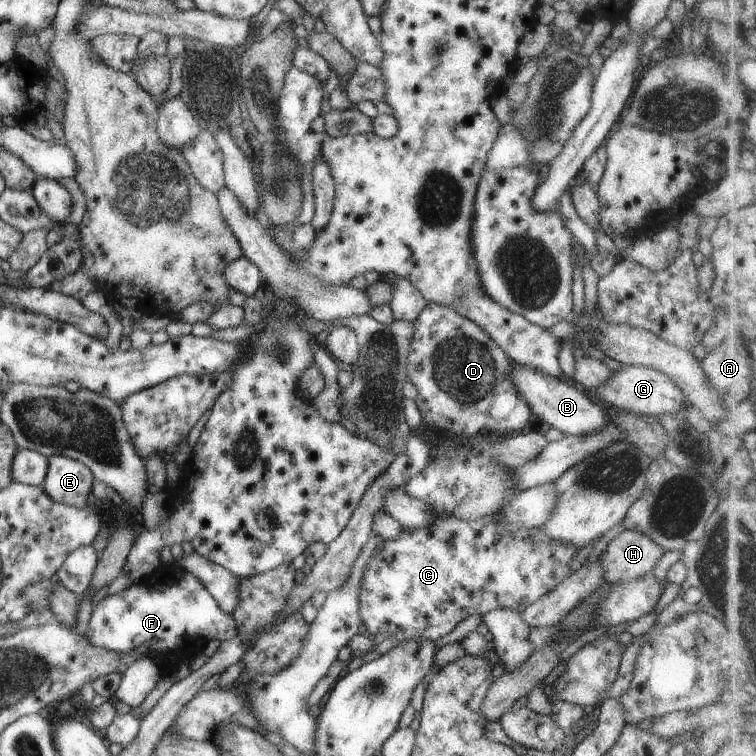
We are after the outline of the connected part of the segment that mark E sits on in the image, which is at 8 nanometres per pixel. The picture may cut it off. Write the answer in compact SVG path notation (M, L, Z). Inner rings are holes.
M58 454L49 456L47 475L42 485L46 494L57 503L83 509L89 503L88 494L92 493L94 489L92 484L94 479L88 466L70 457Z

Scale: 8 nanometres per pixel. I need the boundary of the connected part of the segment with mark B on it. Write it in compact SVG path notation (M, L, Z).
M512 361L509 379L517 391L524 397L532 414L544 422L545 427L554 427L566 435L585 435L596 432L610 422L604 415L603 406L590 400L584 391L570 380L548 376L541 370Z

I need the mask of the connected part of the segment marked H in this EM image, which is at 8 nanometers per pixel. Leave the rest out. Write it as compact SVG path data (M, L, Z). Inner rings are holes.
M625 529L608 543L599 556L603 579L617 584L652 574L665 552L651 537Z

